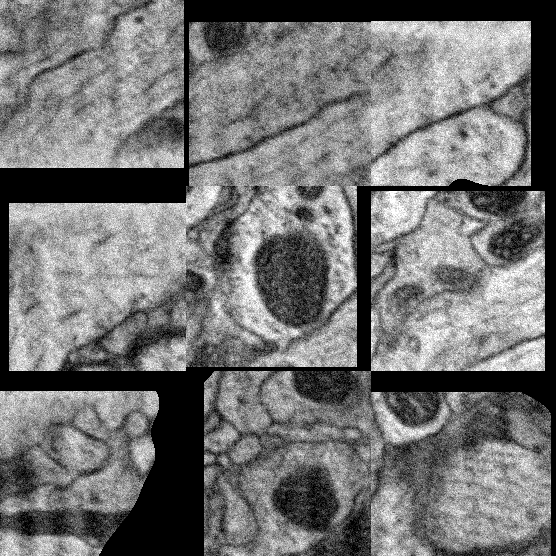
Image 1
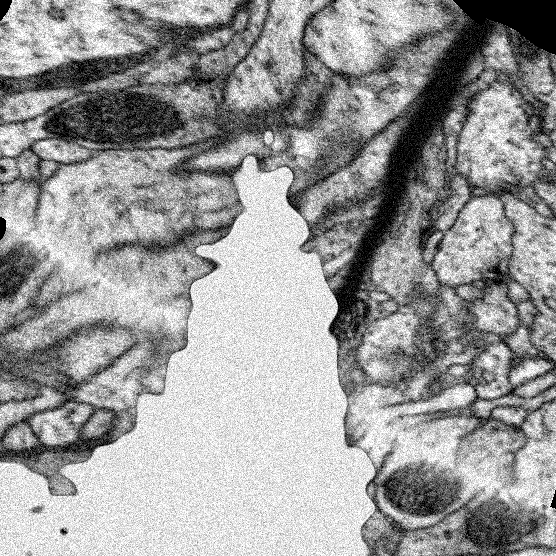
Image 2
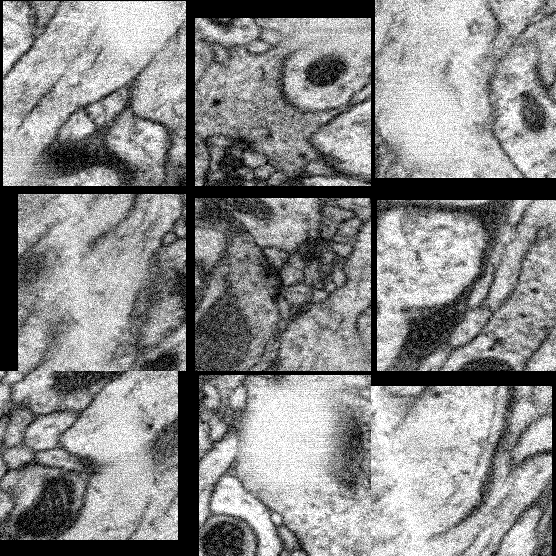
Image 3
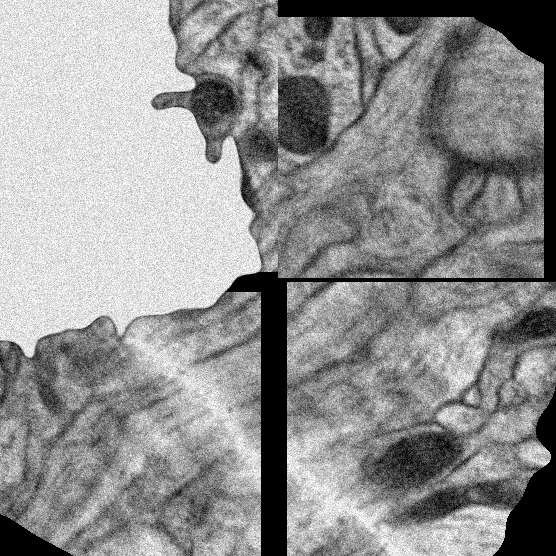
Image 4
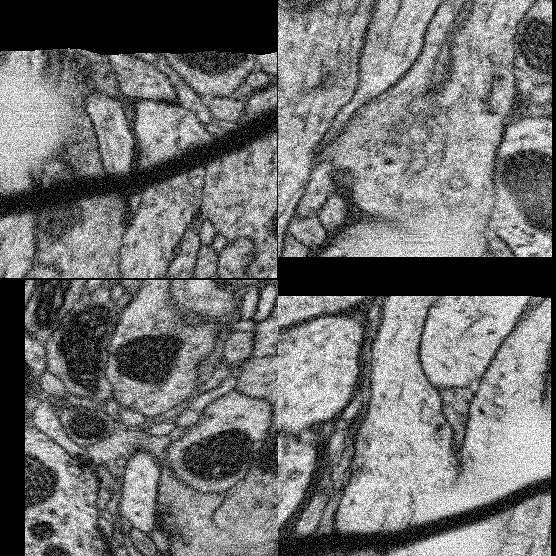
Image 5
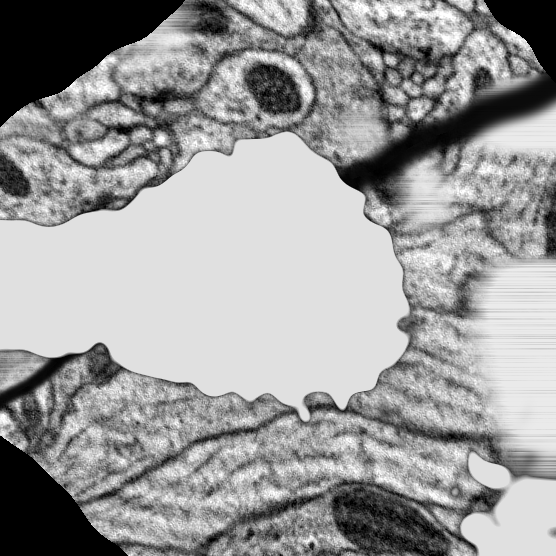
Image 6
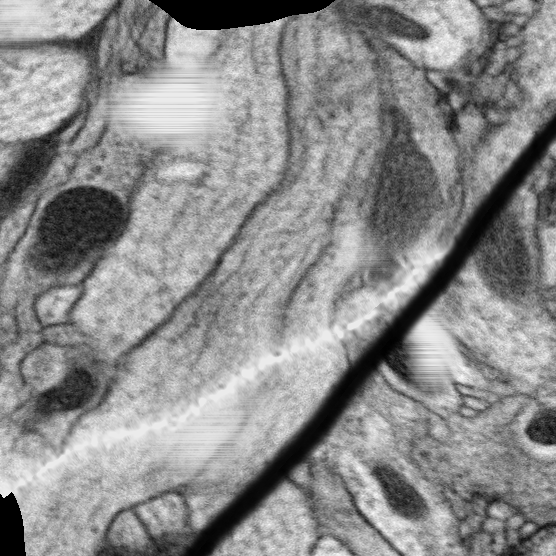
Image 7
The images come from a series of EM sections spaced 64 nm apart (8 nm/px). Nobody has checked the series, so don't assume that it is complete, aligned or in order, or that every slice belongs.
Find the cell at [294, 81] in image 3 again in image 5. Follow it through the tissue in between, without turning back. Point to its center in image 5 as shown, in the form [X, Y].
[216, 454]

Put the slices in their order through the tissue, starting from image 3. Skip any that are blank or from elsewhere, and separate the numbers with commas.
3, 7, 6, 2, 4, 5, 1

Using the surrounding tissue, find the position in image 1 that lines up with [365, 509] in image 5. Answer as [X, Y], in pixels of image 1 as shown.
[135, 279]

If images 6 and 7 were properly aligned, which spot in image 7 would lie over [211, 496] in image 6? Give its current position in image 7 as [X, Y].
[232, 127]

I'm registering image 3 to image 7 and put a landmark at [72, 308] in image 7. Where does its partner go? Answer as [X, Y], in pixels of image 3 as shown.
[59, 435]

